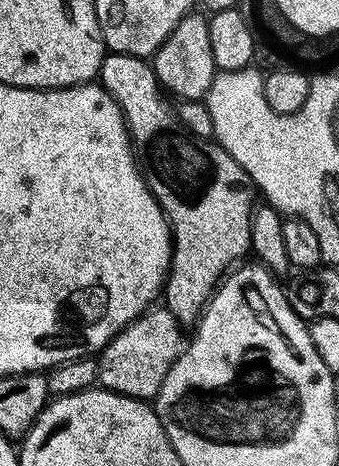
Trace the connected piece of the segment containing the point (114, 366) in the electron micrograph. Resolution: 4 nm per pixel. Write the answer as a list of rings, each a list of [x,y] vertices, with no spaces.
[[[149,308],[139,314],[100,351],[96,358],[96,380],[103,389],[141,400],[155,399],[156,393],[162,388],[162,380],[166,380],[166,372],[170,372],[182,349],[181,323],[166,308],[156,309]]]

